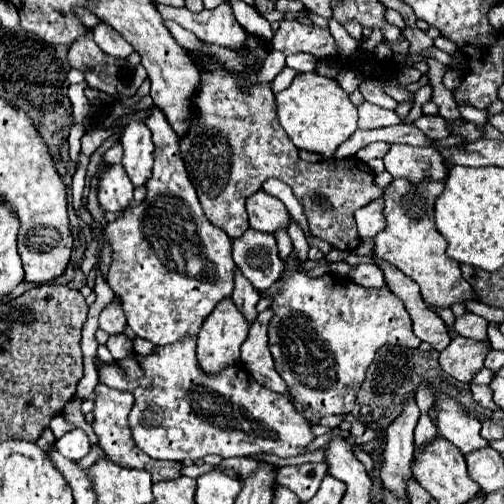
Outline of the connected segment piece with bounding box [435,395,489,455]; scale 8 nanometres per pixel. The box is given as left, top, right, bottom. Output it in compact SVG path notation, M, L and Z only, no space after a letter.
M441 395L435 403L437 411L437 431L441 437L449 439L463 455L487 447L489 441L481 437L481 423L469 417L469 411L459 405L453 397Z

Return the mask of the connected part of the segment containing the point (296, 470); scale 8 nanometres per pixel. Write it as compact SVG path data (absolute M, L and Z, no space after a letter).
M305 463L305 465L281 467L277 481L281 487L291 489L301 499L301 503L305 503L317 493L325 475L327 475L325 463Z

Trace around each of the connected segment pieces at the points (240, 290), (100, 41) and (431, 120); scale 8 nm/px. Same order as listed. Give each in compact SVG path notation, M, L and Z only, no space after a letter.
M235 271L237 279L235 279L235 291L231 295L231 301L235 303L235 307L241 311L241 315L247 319L247 323L251 325L257 319L257 301L259 301L259 293L253 291L253 285L241 275L241 271Z
M99 23L95 29L93 29L93 39L95 43L107 53L107 55L113 55L113 57L119 57L119 59L125 59L133 53L133 47L121 39L121 35L117 35L117 31L113 31L113 27L105 25L105 23Z
M423 115L423 117L419 117L413 125L419 127L425 135L429 135L433 141L437 141L437 139L447 139L447 137L451 135L449 123L447 123L443 117L439 117L439 115L435 115L435 117Z

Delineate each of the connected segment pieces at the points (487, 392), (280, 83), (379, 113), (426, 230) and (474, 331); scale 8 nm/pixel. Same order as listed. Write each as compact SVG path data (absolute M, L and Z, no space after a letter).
M471 383L471 393L473 393L475 401L477 401L481 407L485 407L485 409L491 409L491 411L495 409L495 403L493 403L493 397L491 397L491 389L489 389L489 387Z
M285 67L275 79L273 79L273 91L275 93L279 93L279 91L283 91L283 89L287 89L287 85L293 81L293 77L297 75L297 71L295 69L289 69L289 67Z
M363 103L359 105L359 127L361 129L377 129L377 127L389 127L397 125L401 119L395 111L377 107L373 103Z
M393 179L393 183L385 189L387 225L381 233L375 235L373 247L375 255L381 255L381 259L393 263L399 271L403 271L421 287L423 303L433 311L449 309L453 303L479 301L471 285L461 277L459 263L447 257L447 241L435 229L435 199L443 191L443 185L443 181L425 181L425 185L411 187L407 179Z
M465 313L463 317L457 317L455 321L455 333L467 339L475 341L485 341L487 339L487 321L475 313Z

